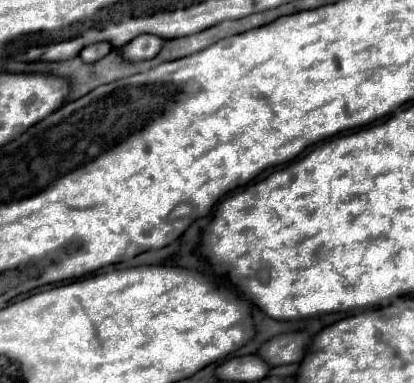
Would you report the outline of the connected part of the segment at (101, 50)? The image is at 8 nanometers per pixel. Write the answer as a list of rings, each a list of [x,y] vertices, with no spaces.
[[[95,43],[95,45],[85,47],[85,49],[81,51],[81,59],[83,59],[85,63],[95,63],[95,61],[103,59],[109,51],[111,51],[111,45],[109,45],[109,43]]]

